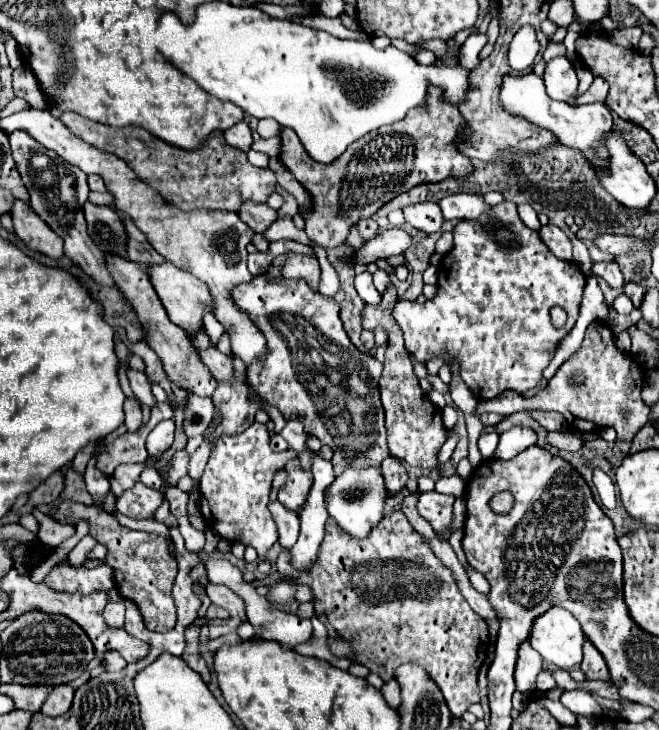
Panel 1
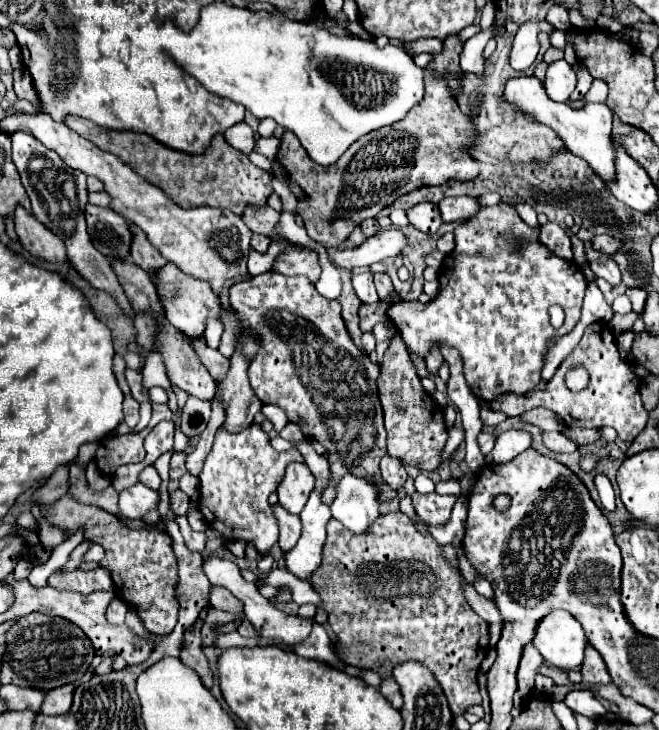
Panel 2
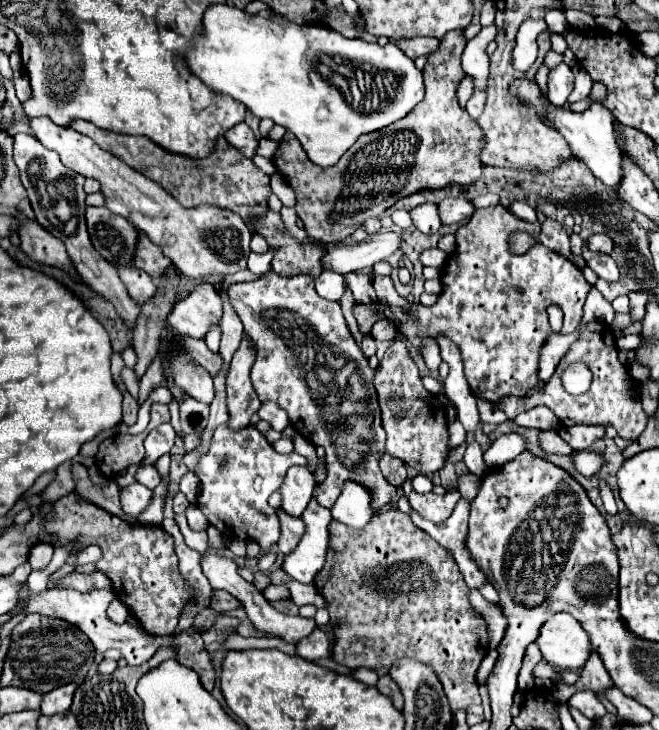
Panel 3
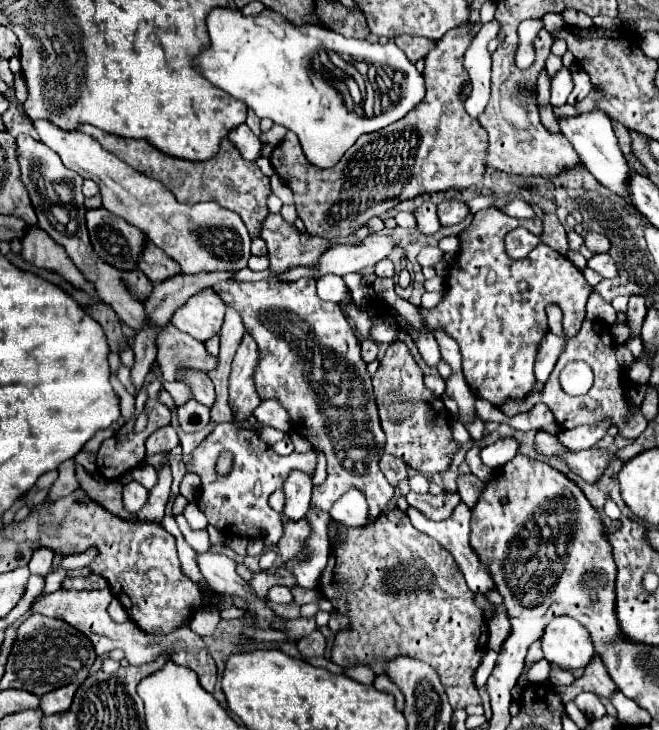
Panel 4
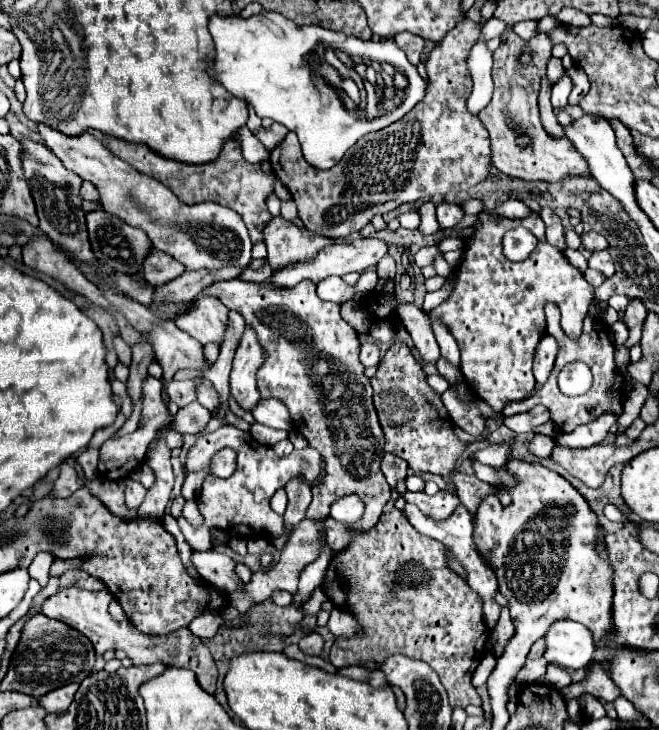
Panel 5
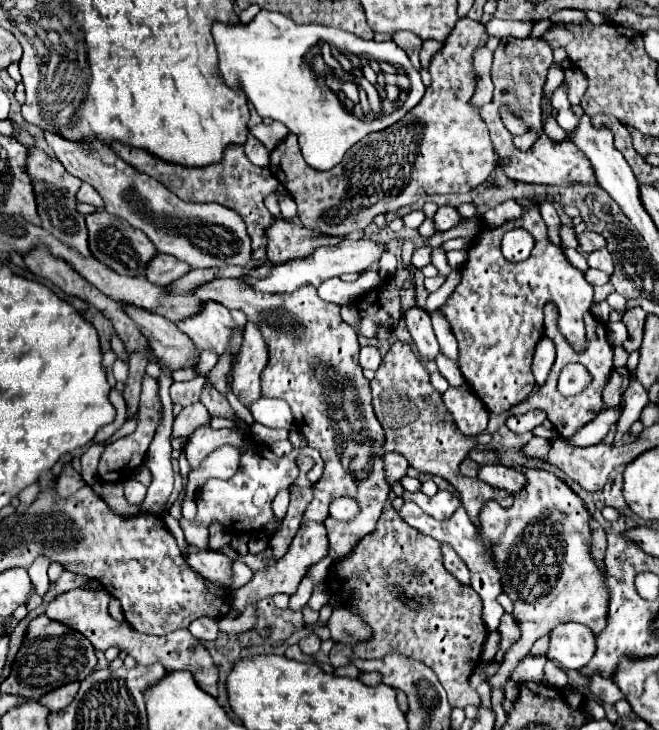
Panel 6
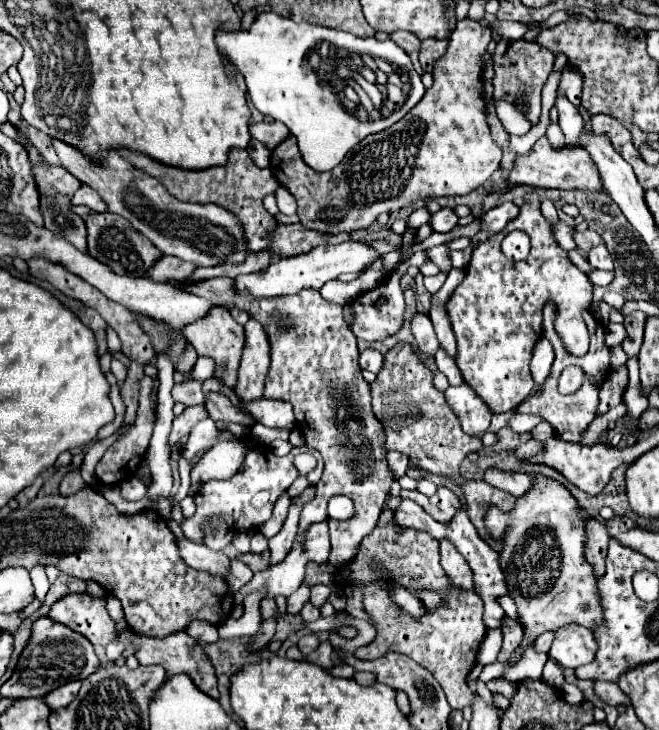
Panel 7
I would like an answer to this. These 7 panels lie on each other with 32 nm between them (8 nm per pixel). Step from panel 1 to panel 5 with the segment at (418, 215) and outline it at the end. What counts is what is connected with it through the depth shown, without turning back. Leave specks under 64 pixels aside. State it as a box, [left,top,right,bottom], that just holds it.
[418,202,440,236]

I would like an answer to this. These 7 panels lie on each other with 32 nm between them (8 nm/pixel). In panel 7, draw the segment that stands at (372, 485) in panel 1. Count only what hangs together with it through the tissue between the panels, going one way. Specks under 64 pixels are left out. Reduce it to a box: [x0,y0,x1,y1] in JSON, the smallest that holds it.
[328,496,354,520]

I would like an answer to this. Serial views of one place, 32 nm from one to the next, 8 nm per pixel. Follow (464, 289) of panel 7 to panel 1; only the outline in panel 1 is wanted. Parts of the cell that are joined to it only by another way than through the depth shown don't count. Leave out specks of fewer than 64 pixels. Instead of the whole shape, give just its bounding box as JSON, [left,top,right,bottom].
[392,202,586,399]

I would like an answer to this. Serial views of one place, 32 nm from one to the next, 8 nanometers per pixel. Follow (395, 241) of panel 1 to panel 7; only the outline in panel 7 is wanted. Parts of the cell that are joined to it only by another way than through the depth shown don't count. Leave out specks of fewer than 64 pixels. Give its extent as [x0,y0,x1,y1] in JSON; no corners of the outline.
[234,240,380,298]

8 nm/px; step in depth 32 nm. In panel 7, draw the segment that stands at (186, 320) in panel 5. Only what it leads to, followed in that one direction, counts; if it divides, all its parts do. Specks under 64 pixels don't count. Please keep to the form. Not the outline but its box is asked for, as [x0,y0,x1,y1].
[182,306,244,388]

